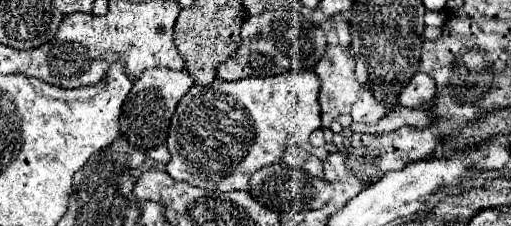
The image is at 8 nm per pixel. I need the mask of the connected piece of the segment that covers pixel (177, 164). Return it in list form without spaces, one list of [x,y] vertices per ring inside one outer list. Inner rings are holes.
[[[312,69],[282,73],[274,79],[246,77],[238,81],[214,79],[210,85],[192,85],[190,91],[180,99],[172,115],[172,123],[166,137],[166,147],[172,159],[166,163],[166,173],[176,181],[186,181],[202,189],[234,191],[250,189],[250,175],[266,165],[280,163],[286,147],[302,147],[322,159],[324,149],[314,149],[308,141],[310,133],[322,129],[320,105],[318,105],[320,81]]]

